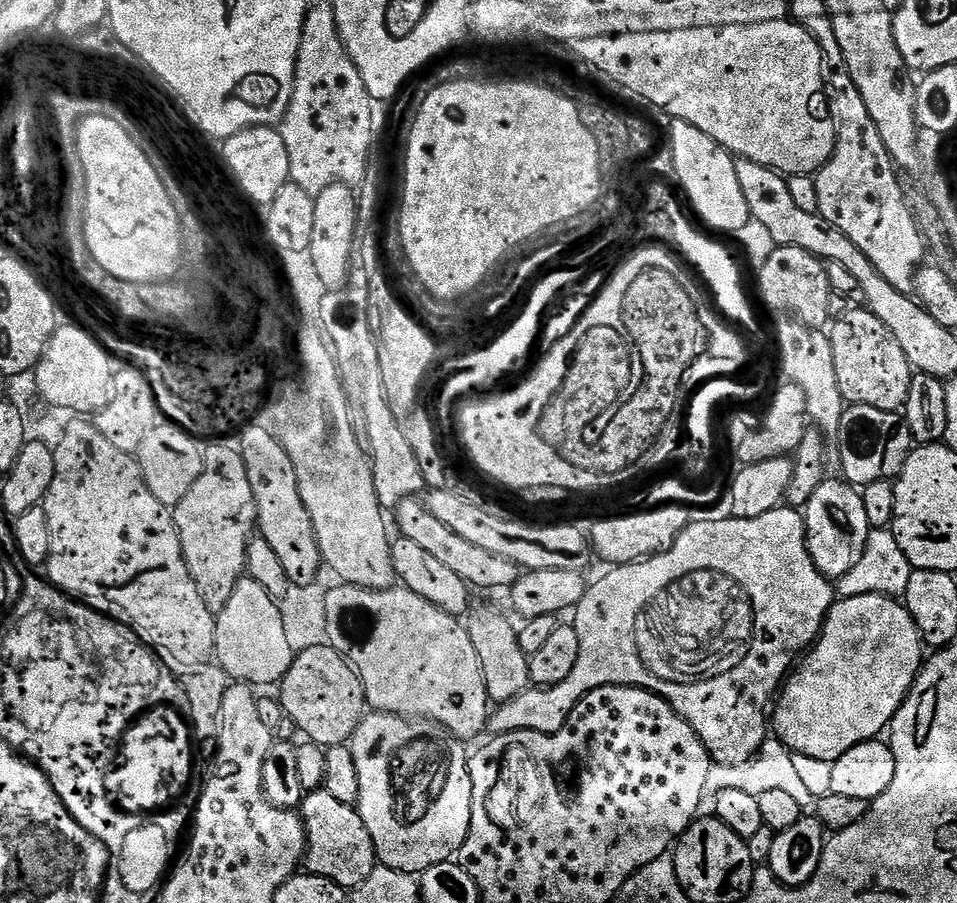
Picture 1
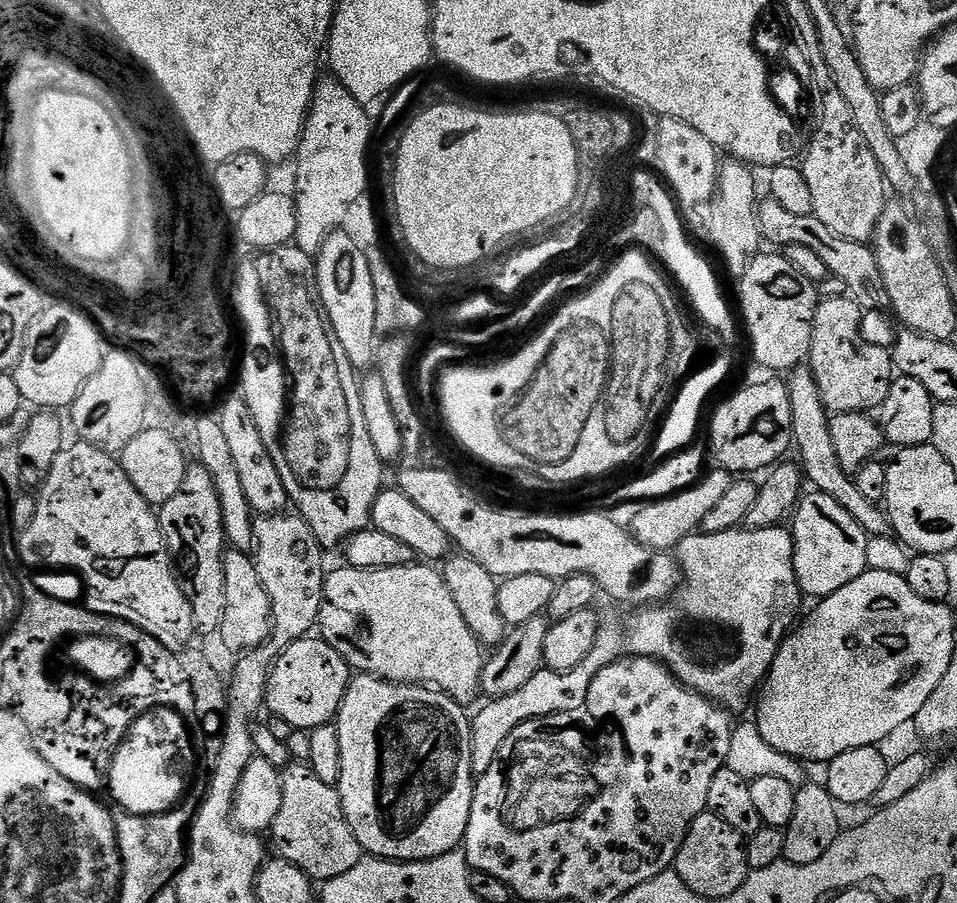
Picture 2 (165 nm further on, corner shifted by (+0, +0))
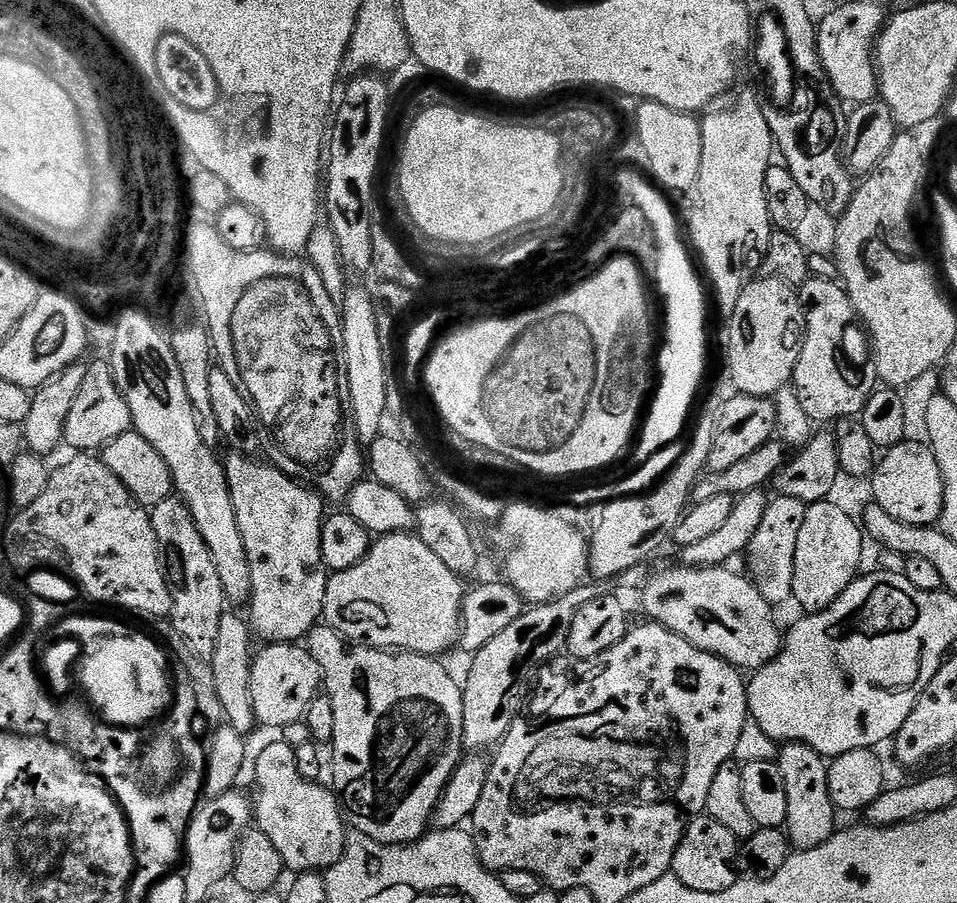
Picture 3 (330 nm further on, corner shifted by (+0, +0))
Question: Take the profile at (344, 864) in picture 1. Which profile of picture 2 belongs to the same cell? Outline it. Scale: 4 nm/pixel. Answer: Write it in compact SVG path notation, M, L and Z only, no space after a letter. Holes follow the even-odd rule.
M293 762L282 772L282 806L278 809L278 818L274 818L270 829L270 837L276 843L281 857L290 861L298 870L305 872L316 882L327 882L354 870L362 859L362 849L358 838L354 838L354 830L350 830L350 822L342 810L342 798L333 785L322 782L318 774L307 763Z

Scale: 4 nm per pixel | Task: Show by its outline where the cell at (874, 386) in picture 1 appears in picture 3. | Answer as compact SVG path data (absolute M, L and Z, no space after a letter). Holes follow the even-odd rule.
M812 276L798 291L800 304L804 307L804 345L800 347L791 385L797 392L799 405L813 422L839 422L859 417L868 404L874 385L866 377L851 372L844 361L844 335L854 321L848 289L836 280Z

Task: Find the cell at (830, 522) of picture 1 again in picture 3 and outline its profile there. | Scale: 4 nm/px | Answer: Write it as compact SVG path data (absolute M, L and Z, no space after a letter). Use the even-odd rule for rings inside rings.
M828 499L808 505L794 556L792 600L800 603L808 614L830 607L852 585L861 571L864 544L866 536L856 518L838 510Z

